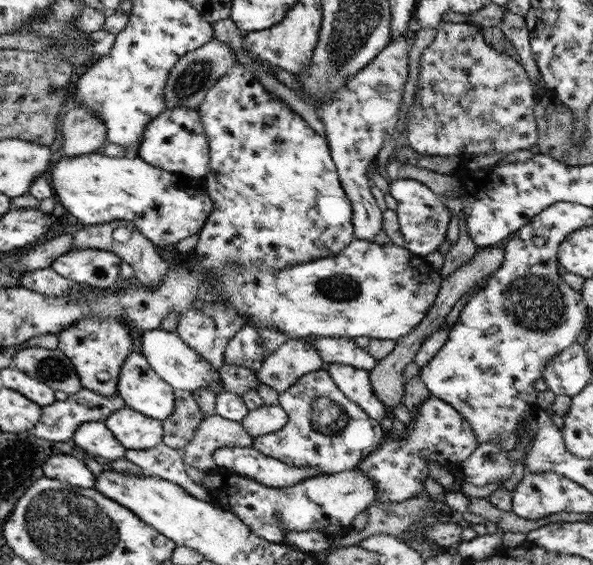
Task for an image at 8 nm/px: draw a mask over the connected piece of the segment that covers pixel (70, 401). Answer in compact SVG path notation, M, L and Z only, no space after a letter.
M82 388L73 394L68 394L65 400L56 400L51 404L42 407L41 418L39 422L31 428L31 434L49 442L57 442L61 444L69 440L73 436L73 432L77 430L77 426L87 422L105 422L114 410L119 410L124 405L124 400L121 400L116 392L111 396L101 396L96 392L91 392L86 388Z

